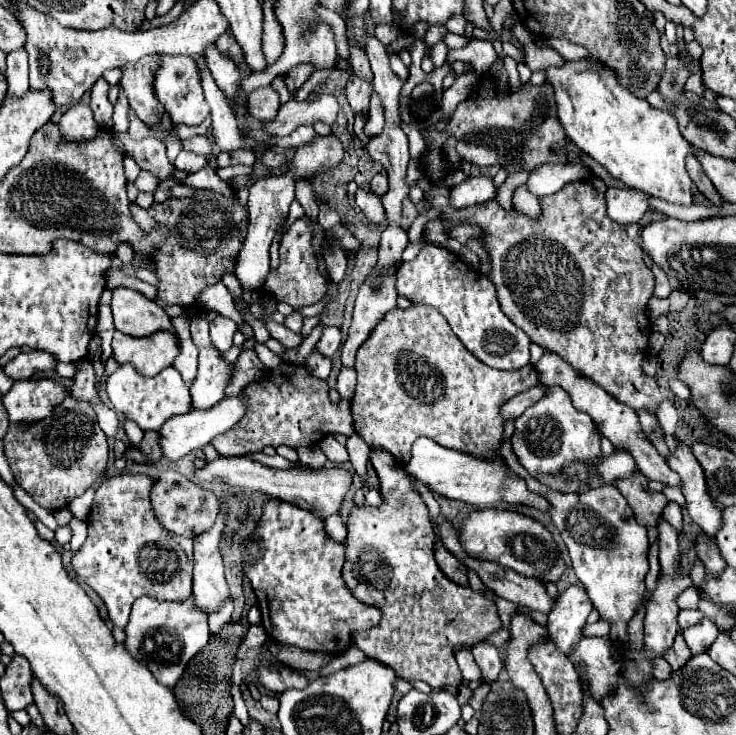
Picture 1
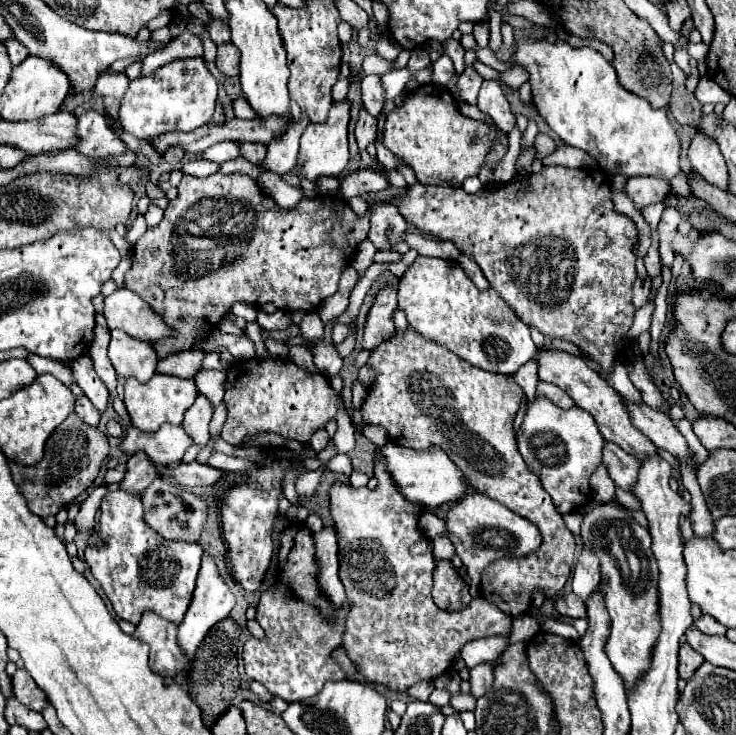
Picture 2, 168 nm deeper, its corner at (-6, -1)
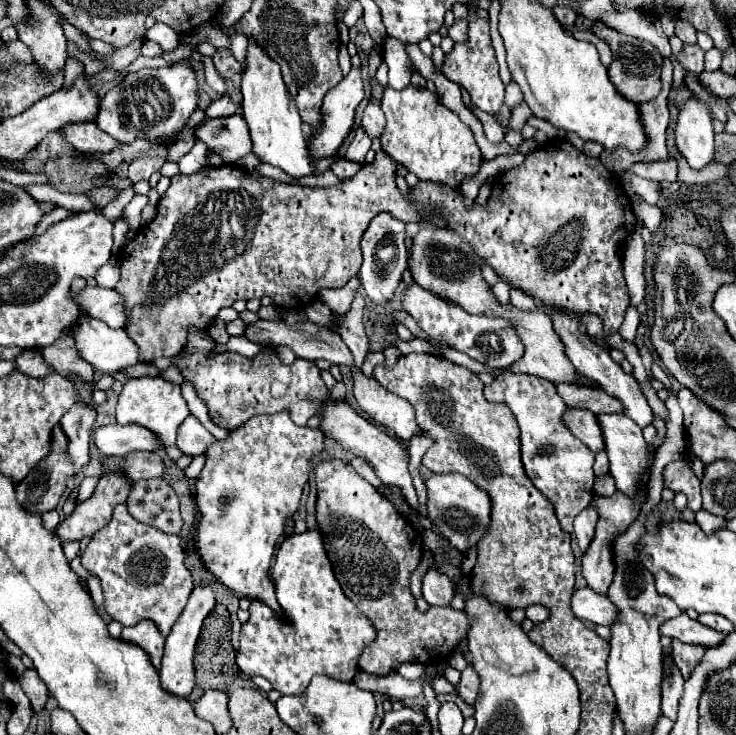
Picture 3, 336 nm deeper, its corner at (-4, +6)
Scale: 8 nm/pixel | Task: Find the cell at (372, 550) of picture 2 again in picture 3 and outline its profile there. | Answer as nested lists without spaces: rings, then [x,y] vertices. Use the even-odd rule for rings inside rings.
[[[322,460],[314,468],[318,498],[316,498],[316,522],[324,540],[326,554],[332,562],[332,570],[336,580],[340,582],[344,594],[374,622],[378,636],[376,640],[364,648],[358,666],[368,674],[382,676],[386,674],[394,662],[416,660],[422,664],[438,664],[452,654],[452,648],[466,636],[470,622],[464,612],[452,610],[450,606],[432,606],[426,614],[420,614],[414,606],[414,598],[410,594],[410,572],[418,566],[422,556],[422,540],[420,532],[412,528],[412,524],[402,518],[396,508],[364,478],[356,474],[350,464],[342,460]]]

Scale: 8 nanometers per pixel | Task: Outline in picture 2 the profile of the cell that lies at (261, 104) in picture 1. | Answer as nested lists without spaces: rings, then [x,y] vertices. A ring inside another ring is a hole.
[[[240,97],[240,99],[234,101],[234,115],[238,119],[254,119],[256,111],[250,107],[250,103],[246,103],[244,97]]]

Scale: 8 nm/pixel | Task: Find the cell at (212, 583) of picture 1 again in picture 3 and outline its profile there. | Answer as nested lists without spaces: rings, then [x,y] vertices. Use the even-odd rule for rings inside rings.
[[[196,586],[188,598],[188,604],[184,608],[184,612],[180,614],[180,618],[176,620],[176,624],[172,626],[168,638],[166,638],[166,648],[164,648],[164,656],[162,656],[162,668],[158,670],[160,674],[160,686],[172,694],[172,696],[180,696],[180,698],[188,698],[192,688],[194,688],[194,648],[196,648],[196,640],[202,628],[204,618],[208,616],[208,612],[214,608],[216,598],[214,592],[208,586]]]

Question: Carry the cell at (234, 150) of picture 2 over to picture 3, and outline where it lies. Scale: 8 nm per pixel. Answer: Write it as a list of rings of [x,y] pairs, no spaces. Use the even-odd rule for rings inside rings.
[[[196,142],[194,148],[184,158],[178,160],[180,174],[192,174],[192,172],[198,172],[200,168],[204,168],[208,164],[206,156],[208,156],[208,148],[202,142]]]

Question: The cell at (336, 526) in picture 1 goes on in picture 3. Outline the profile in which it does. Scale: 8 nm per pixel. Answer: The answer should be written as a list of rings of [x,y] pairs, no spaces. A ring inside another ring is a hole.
[[[308,530],[298,536],[288,536],[276,552],[272,580],[282,614],[252,600],[248,608],[250,618],[240,630],[238,668],[246,676],[264,676],[274,690],[292,696],[302,694],[316,674],[352,682],[358,672],[358,656],[376,638],[376,630],[344,596],[322,546],[322,534]]]

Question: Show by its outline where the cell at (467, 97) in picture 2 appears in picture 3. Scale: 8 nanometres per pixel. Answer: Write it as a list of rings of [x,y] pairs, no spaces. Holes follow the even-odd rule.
[[[470,18],[468,22],[468,40],[454,44],[452,52],[444,56],[442,74],[456,82],[458,86],[466,88],[466,92],[472,98],[472,104],[488,114],[498,114],[502,102],[504,102],[504,82],[498,76],[498,62],[490,40],[490,26],[488,18]]]

